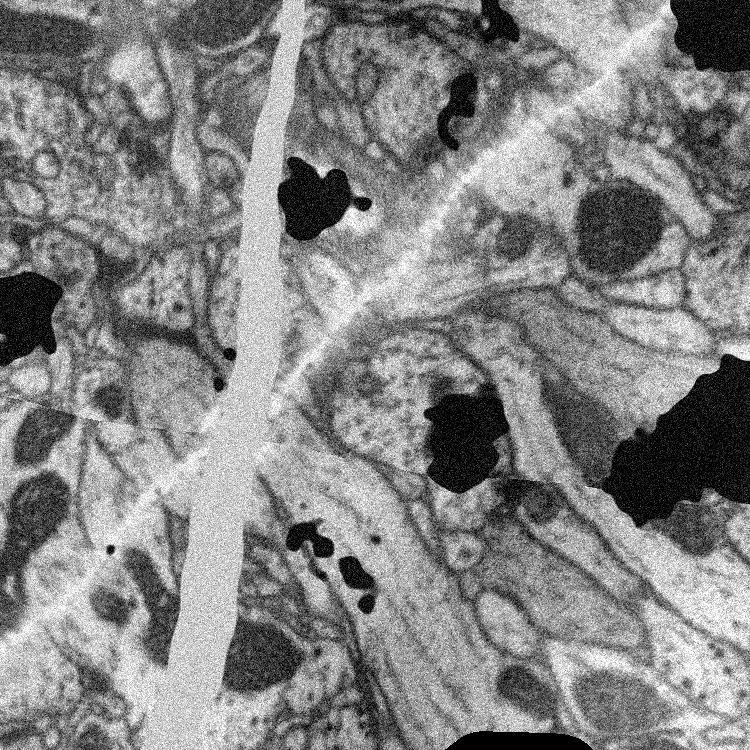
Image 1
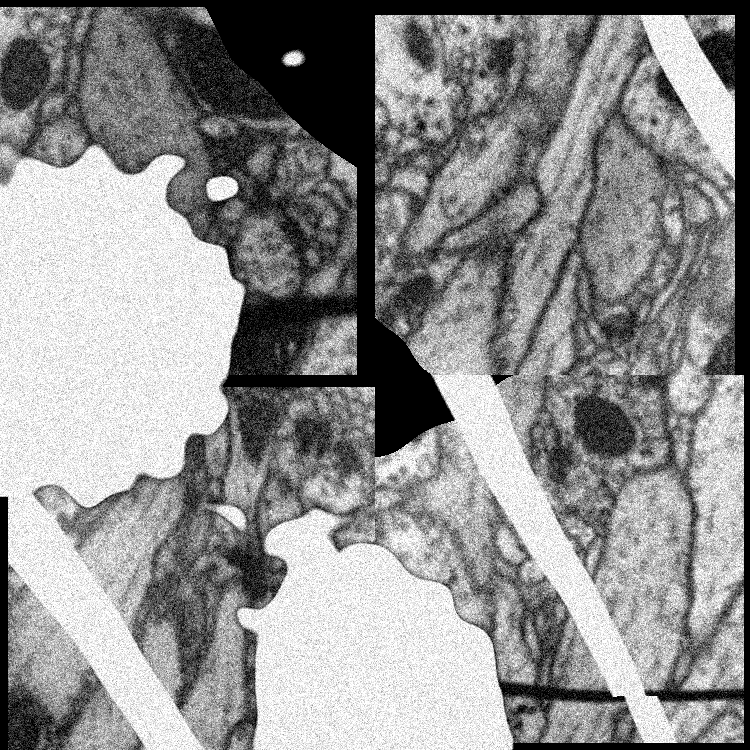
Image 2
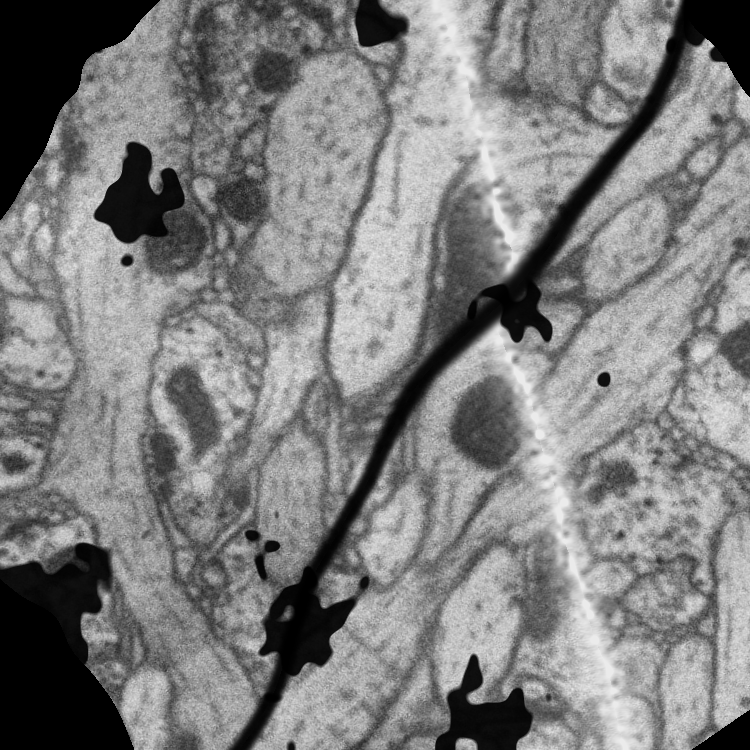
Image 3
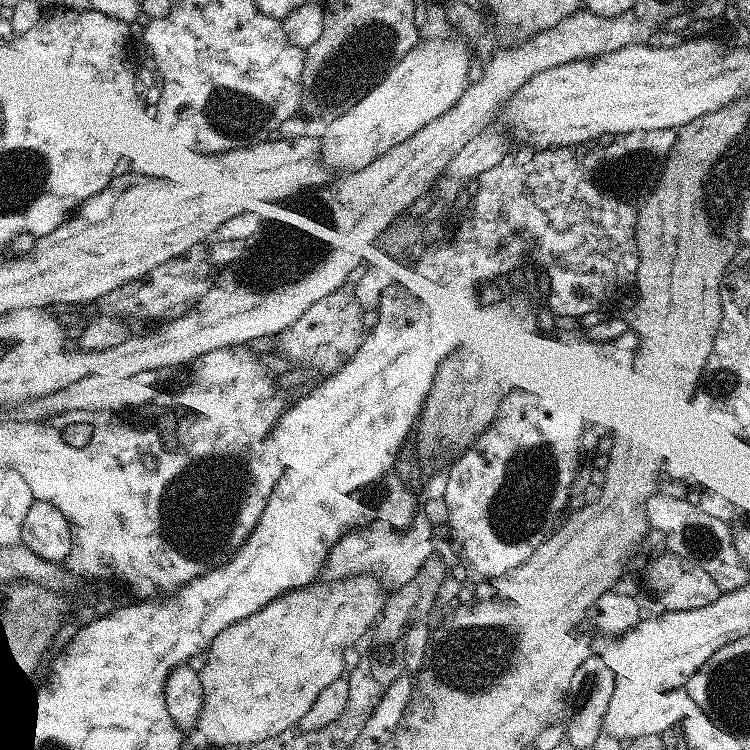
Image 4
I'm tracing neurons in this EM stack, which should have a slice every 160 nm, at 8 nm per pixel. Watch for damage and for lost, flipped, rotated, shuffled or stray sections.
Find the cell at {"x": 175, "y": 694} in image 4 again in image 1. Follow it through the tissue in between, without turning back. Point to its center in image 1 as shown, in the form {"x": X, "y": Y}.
{"x": 25, "y": 201}

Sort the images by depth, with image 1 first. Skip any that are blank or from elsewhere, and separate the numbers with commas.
1, 2, 3, 4

